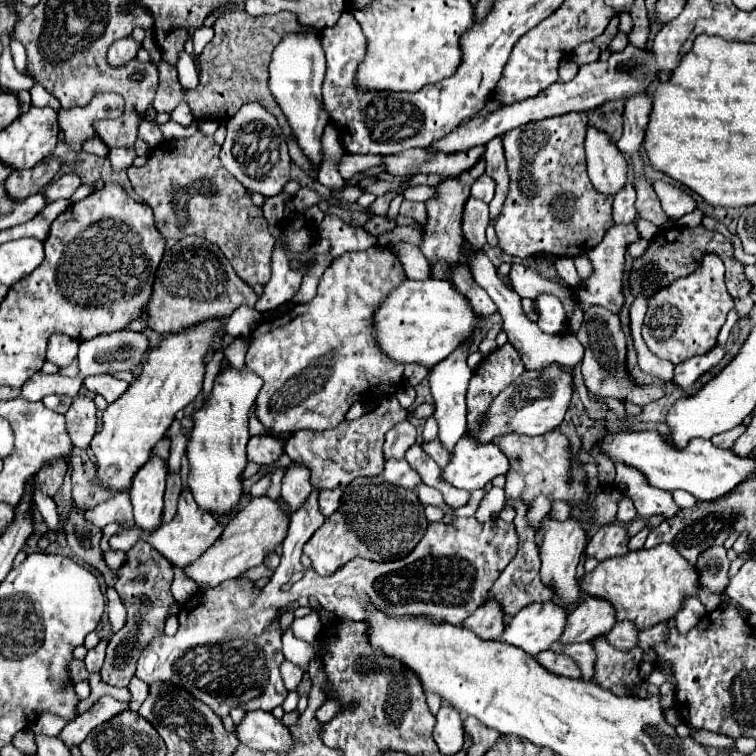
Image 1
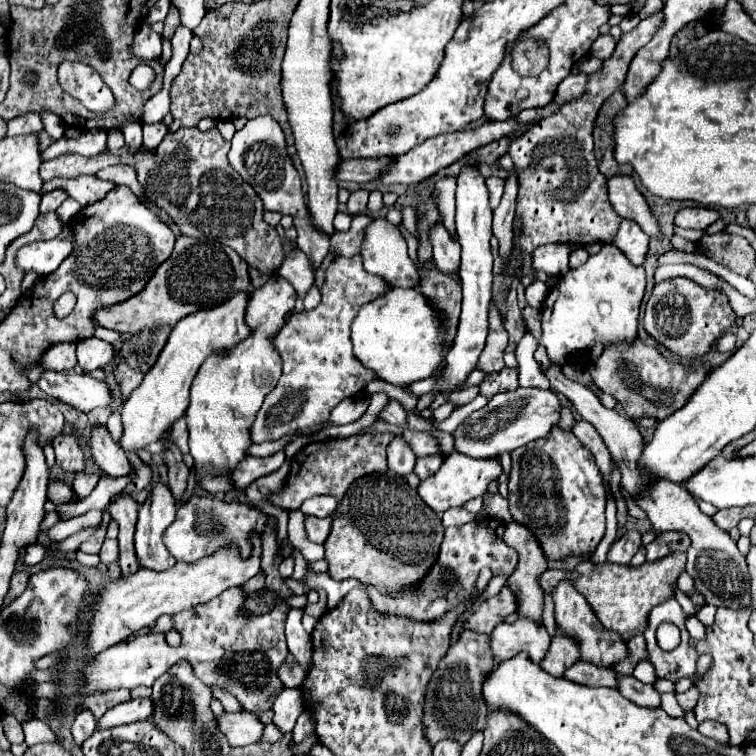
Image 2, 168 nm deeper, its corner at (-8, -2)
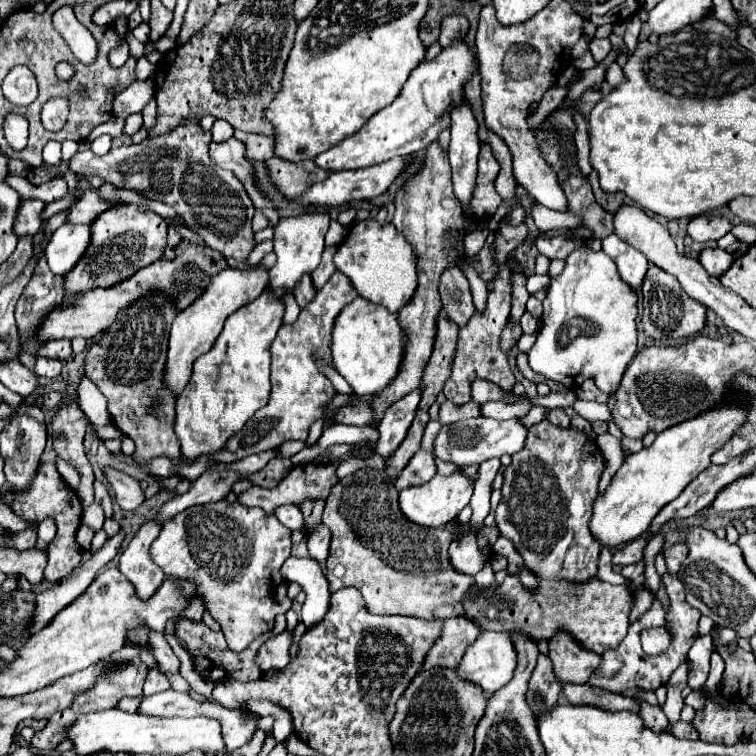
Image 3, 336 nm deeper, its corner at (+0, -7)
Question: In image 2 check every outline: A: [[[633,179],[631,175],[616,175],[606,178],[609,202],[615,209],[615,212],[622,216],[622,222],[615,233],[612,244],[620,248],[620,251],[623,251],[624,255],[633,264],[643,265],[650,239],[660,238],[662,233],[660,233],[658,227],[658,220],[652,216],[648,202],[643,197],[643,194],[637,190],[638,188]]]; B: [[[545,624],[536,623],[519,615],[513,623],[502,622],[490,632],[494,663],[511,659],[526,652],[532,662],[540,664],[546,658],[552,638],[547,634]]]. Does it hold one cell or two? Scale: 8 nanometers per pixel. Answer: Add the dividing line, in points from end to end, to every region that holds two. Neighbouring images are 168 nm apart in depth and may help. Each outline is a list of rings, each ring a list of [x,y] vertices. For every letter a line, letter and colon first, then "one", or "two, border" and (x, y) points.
A: two, border (622, 219), (629, 218), (633, 220), (651, 237)
B: one

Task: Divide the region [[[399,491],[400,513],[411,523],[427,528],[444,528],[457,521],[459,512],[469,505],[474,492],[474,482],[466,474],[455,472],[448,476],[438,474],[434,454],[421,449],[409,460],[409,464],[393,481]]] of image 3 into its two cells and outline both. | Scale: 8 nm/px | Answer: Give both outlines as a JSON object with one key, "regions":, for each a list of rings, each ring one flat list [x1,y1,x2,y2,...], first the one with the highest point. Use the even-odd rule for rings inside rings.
{"regions":[[[421,449,417,451,409,460,409,464,397,476,393,485,398,491,406,489,407,487,414,487,416,485,423,485,431,480,436,474,438,469,436,467,434,454,428,453,426,450]],[[455,472,448,476,436,474,431,480,423,485,407,487,399,491,400,513,411,523,422,525,427,528,444,528,450,522,457,521,459,512,469,505,474,492,474,482,467,478,466,474]]]}

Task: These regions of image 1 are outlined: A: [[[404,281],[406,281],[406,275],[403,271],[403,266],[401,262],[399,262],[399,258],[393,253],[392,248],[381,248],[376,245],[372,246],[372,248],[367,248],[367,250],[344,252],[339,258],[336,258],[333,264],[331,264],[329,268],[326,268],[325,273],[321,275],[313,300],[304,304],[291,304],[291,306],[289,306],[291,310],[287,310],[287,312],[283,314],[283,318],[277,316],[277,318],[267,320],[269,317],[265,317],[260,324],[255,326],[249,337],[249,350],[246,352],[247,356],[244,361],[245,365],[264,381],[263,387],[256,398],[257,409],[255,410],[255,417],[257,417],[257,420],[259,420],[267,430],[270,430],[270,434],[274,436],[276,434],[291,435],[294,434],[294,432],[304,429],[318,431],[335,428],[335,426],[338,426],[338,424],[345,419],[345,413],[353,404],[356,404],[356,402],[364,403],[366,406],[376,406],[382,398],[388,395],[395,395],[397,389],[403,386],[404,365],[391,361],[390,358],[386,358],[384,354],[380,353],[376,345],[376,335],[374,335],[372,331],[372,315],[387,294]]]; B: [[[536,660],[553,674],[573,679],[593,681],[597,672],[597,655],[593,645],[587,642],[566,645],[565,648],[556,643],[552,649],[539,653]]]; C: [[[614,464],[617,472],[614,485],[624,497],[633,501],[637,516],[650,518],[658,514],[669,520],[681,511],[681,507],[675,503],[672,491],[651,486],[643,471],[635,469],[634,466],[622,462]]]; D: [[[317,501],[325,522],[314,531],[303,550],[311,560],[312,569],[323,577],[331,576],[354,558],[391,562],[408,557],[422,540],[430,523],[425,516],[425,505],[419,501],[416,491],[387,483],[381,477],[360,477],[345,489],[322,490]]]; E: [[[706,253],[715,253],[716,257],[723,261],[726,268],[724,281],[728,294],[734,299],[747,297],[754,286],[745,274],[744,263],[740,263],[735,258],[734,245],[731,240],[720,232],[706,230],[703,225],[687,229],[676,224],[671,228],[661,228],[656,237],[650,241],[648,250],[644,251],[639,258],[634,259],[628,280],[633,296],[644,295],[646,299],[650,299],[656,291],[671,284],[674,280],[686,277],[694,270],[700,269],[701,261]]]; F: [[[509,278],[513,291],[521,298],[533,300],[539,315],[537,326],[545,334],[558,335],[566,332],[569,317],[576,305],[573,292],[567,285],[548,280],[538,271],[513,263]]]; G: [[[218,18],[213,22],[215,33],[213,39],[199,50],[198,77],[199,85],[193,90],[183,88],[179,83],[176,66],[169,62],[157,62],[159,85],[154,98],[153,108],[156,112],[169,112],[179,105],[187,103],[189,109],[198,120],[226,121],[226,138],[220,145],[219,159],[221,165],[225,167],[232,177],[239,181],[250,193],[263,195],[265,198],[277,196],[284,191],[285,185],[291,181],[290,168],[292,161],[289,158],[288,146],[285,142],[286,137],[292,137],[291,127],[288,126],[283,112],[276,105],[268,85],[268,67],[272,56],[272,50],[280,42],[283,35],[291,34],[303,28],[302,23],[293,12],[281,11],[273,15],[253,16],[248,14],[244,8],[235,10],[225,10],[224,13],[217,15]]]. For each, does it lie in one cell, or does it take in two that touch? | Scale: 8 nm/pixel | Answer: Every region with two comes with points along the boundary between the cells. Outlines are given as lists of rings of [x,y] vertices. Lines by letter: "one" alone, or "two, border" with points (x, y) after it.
A: one
B: two, border (551, 650), (565, 653), (576, 664), (582, 678)
C: one
D: two, border (342, 489), (338, 505), (325, 519)
E: one
F: two, border (534, 301), (542, 293), (552, 293), (560, 301), (568, 317)
G: two, border (225, 120), (245, 103), (257, 102), (275, 118), (285, 137)

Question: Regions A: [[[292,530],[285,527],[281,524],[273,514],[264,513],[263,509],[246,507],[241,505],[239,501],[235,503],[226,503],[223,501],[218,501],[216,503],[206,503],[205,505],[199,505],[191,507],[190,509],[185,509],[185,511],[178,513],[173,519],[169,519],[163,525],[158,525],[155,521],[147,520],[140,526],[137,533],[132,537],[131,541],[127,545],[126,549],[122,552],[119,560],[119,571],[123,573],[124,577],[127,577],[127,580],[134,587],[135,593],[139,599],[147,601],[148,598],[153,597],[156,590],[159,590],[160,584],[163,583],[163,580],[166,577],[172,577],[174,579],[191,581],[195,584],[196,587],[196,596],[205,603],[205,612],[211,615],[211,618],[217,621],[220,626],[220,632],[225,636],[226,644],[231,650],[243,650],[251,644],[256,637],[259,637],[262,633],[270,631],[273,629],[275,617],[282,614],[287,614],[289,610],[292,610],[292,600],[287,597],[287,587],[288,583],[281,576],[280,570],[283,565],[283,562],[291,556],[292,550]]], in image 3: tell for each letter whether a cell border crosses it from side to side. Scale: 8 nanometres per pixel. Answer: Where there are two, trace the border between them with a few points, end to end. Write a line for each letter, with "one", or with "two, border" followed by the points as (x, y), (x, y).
A: two, border (161, 526), (158, 534), (150, 543), (149, 555), (166, 576)

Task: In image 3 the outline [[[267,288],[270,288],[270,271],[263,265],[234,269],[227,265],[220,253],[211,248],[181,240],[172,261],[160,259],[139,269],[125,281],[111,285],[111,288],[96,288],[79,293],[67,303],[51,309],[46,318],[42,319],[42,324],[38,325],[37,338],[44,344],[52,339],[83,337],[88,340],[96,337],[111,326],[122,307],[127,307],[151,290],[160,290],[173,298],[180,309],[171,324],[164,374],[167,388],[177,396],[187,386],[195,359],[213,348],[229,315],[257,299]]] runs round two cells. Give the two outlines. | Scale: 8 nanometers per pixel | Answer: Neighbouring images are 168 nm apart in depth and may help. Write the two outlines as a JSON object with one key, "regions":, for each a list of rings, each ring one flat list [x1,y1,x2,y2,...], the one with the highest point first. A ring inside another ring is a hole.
{"regions":[[[181,240,176,246,176,257,172,261,160,259,139,269,139,272,133,273,125,281,111,285,111,288,96,288,79,293,72,296,67,303,51,309,46,318,42,319,42,324,38,325,37,338,44,344,52,339,71,340,75,337,83,337,88,340,96,337,111,326,122,307,127,307,131,302,154,289,173,298,180,310,187,309,193,301,202,296,203,291,210,285,210,279,227,267,227,262,220,253,206,246]],[[263,265,247,269,234,269,228,266,210,279,210,285,198,300,193,301,187,309,180,310,171,324,164,374,167,388,173,394,177,396,187,386,195,359,213,348,215,340,223,332,224,323,229,315,257,299,267,288,270,288,270,271]]]}

